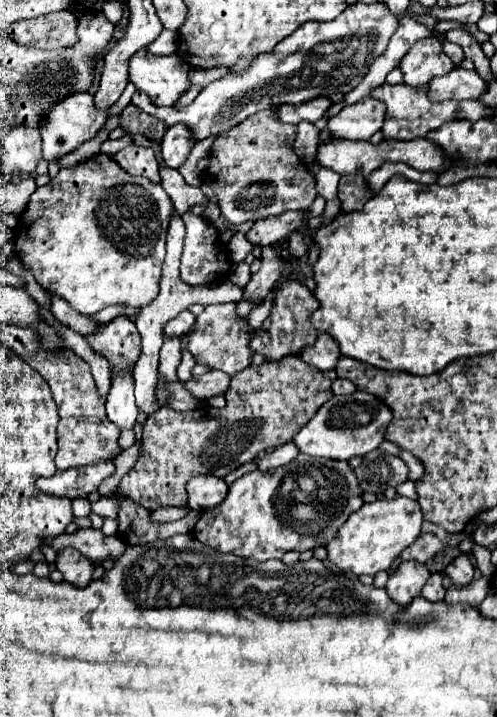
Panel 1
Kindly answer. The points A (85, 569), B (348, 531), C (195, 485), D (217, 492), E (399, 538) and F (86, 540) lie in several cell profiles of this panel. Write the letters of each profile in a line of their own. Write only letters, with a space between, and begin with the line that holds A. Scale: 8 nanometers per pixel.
A
B E
C D
F

